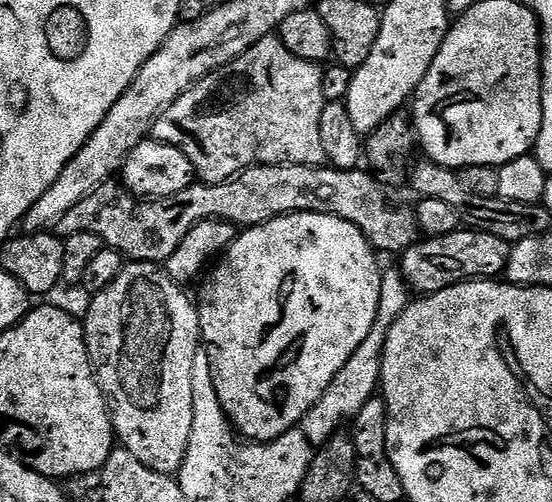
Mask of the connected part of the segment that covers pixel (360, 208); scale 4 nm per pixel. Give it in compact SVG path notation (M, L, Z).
M296 164L247 168L238 178L232 178L226 184L195 182L191 187L181 190L181 194L173 194L160 200L141 200L132 192L128 192L122 183L108 182L93 190L93 194L89 194L81 202L77 202L77 206L73 206L69 214L65 214L53 225L53 232L60 238L73 234L97 234L97 238L101 238L106 247L120 252L128 261L162 265L173 254L173 250L177 250L177 246L185 242L185 234L189 234L193 226L206 220L221 220L246 230L276 220L279 216L290 216L292 212L320 212L357 226L357 230L361 230L361 234L370 242L376 253L402 254L411 245L419 243L419 224L415 221L414 211L410 207L402 208L401 205L394 204L387 197L387 192L388 189L367 170L340 172L338 168L330 166L306 168Z

